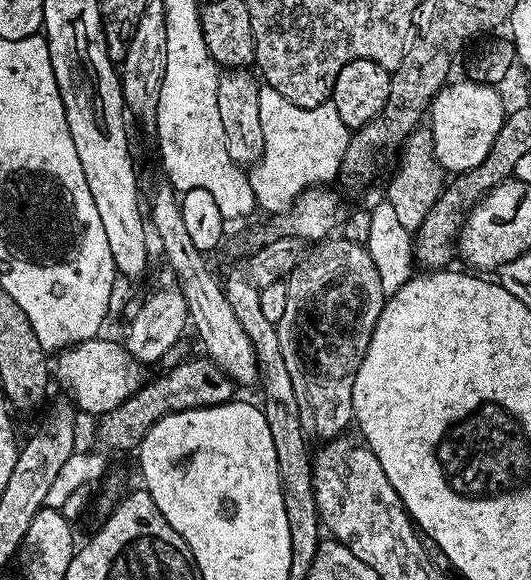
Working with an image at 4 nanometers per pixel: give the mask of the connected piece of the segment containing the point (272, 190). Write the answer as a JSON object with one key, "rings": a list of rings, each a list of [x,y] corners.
{"rings":[[[262,85],[259,92],[259,124],[263,124],[263,152],[261,161],[252,167],[249,183],[255,192],[255,200],[263,211],[274,206],[274,211],[286,211],[304,190],[320,187],[338,177],[341,173],[341,161],[347,152],[351,133],[350,127],[343,124],[339,112],[332,100],[319,104],[315,108],[299,108],[291,104],[279,92],[270,86]]]}

